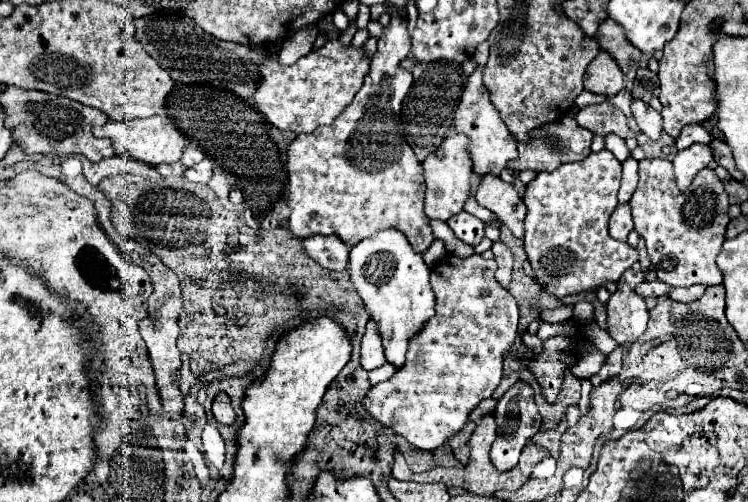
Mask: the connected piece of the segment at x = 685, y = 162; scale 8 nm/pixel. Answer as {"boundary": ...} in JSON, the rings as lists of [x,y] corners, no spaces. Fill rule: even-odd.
{"boundary":[[[694,144],[686,150],[676,152],[672,164],[676,170],[676,180],[680,188],[688,188],[694,180],[694,176],[706,168],[712,162],[712,148],[706,144]]]}

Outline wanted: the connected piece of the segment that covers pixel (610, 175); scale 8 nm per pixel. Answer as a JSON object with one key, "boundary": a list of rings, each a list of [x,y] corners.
{"boundary":[[[610,150],[592,152],[580,162],[562,164],[552,172],[540,172],[534,182],[528,184],[524,202],[528,206],[528,216],[524,220],[524,250],[528,260],[536,272],[536,280],[542,288],[546,288],[552,296],[564,298],[578,292],[586,292],[590,288],[602,290],[606,282],[620,280],[620,276],[638,260],[638,250],[632,250],[626,242],[614,240],[608,234],[608,220],[614,208],[618,206],[616,194],[622,180],[622,164],[614,158]]]}

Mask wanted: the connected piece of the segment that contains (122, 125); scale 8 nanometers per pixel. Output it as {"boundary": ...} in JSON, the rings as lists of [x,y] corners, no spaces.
{"boundary":[[[152,116],[146,120],[130,120],[130,122],[108,122],[104,126],[94,128],[94,136],[110,138],[116,146],[116,154],[128,154],[140,162],[146,162],[150,166],[156,164],[172,164],[180,160],[184,148],[188,146],[188,140],[180,134],[180,130],[170,122],[166,116]]]}

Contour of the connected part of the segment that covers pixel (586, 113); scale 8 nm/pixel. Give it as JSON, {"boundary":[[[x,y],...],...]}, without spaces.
{"boundary":[[[604,100],[602,104],[590,104],[580,108],[576,114],[576,122],[578,126],[588,128],[598,136],[608,136],[608,134],[616,134],[620,138],[630,136],[630,128],[624,112],[614,104],[610,104],[608,100]]]}

